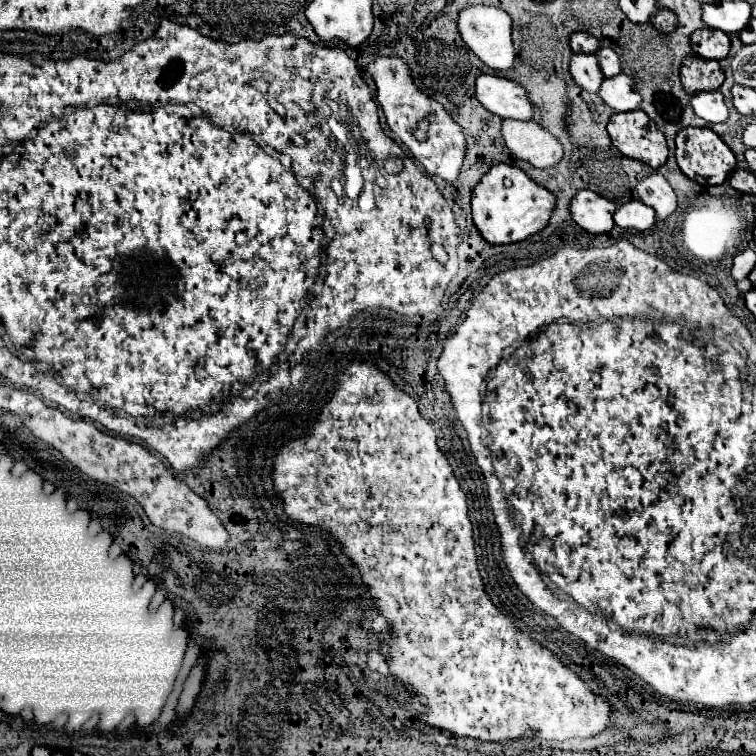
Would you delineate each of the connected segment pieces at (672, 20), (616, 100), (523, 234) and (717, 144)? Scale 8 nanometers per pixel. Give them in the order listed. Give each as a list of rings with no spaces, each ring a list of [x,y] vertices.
[[[660,7],[650,21],[660,33],[672,33],[676,29],[676,25],[678,25],[676,15],[670,9],[664,9],[664,7]]]
[[[620,73],[620,75],[616,75],[616,77],[604,79],[602,85],[600,85],[598,95],[602,97],[602,101],[604,101],[610,109],[614,109],[614,111],[618,111],[618,113],[638,109],[640,99],[642,99],[640,93],[638,93],[638,89],[636,89],[634,79],[628,77],[628,75],[624,75],[624,73]]]
[[[494,165],[472,189],[470,193],[470,207],[472,207],[472,221],[482,235],[484,241],[490,245],[506,245],[514,241],[522,241],[548,225],[556,199],[550,191],[536,185],[522,169],[514,165]]]
[[[688,127],[676,133],[676,163],[680,171],[700,185],[720,185],[736,169],[736,157],[728,145],[708,127]]]

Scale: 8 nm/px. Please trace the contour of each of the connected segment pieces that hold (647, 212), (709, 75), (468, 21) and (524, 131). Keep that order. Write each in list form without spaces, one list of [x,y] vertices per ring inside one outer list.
[[[632,199],[632,201],[628,201],[616,209],[614,223],[622,229],[646,231],[654,225],[654,209],[650,209],[648,205],[644,205],[638,199]]]
[[[686,55],[680,67],[680,83],[688,95],[714,91],[722,85],[724,71],[718,61],[708,61],[696,55]]]
[[[474,5],[466,7],[458,13],[458,31],[462,41],[472,49],[472,53],[490,69],[494,71],[506,71],[514,63],[514,47],[512,47],[512,19],[506,11],[498,7],[486,7],[486,5]]]
[[[502,121],[502,137],[508,151],[532,167],[548,169],[560,163],[562,145],[534,121]]]

